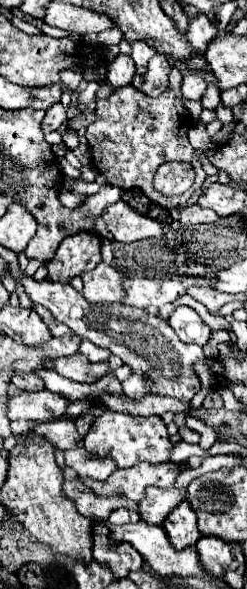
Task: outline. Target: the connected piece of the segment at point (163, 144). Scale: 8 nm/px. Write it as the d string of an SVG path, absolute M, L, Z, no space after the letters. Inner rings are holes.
M131 85L117 89L111 93L109 99L97 103L97 117L99 121L90 125L85 137L91 147L91 163L93 167L105 175L109 185L131 189L139 187L151 201L161 203L163 207L171 209L183 205L193 191L197 191L205 181L205 171L193 155L193 147L187 139L187 131L191 127L191 115L183 107L181 99L177 99L171 91L165 91L159 97L147 97L141 91L133 89ZM165 161L189 161L195 171L195 180L191 189L177 197L165 197L153 189L153 175L159 165Z

